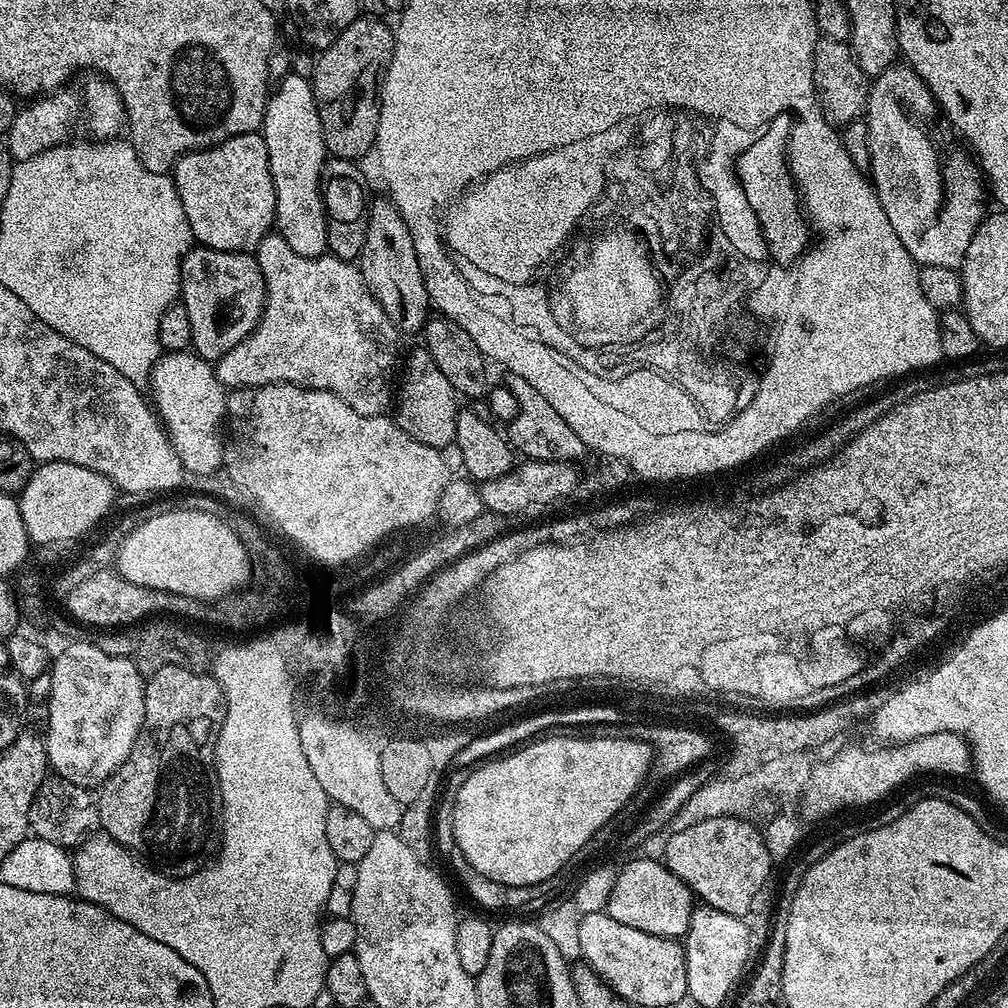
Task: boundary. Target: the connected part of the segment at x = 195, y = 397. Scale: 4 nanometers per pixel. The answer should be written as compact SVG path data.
M191 351L163 353L152 368L150 396L185 471L197 478L219 469L224 462L226 447L222 422L227 417L227 391L217 378L213 365Z

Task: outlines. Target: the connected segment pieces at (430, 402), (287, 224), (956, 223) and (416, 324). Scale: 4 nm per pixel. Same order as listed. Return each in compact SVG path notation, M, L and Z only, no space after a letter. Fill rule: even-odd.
M417 346L409 354L408 361L406 360L407 356L402 364L402 379L399 381L398 395L394 400L396 425L422 446L447 449L447 444L449 447L456 438L458 394L454 386L450 386L449 380L442 375L442 370L434 366L434 358L430 358L427 348Z
M289 74L271 89L264 111L262 135L276 191L275 231L302 258L318 258L328 252L328 215L324 213L322 169L326 163L324 131L307 75Z
M949 151L944 156L948 162L948 179L945 180L948 186L945 190L948 208L944 208L940 224L936 224L932 232L928 232L928 240L932 240L932 256L928 256L928 260L932 260L932 266L959 270L964 264L966 250L970 250L970 238L974 238L974 230L978 230L986 215L984 203L989 203L990 192L986 187L984 173L980 171L975 159L967 151L964 152Z
M373 199L368 209L366 242L360 251L358 267L370 294L386 310L390 319L398 322L401 333L419 333L430 316L430 301L422 270L418 266L418 254L414 250L414 238L393 206L391 199Z

